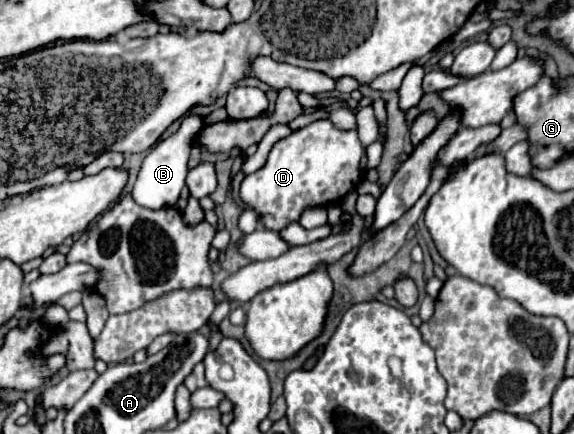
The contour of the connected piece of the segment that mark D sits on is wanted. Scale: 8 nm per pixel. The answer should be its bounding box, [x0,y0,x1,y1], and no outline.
[240,119,364,229]

